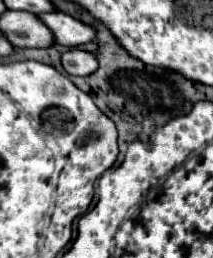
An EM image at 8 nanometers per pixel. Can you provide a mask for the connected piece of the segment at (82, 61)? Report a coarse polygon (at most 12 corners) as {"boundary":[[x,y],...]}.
{"boundary":[[74,48],[62,56],[72,76],[98,70],[96,54]]}

